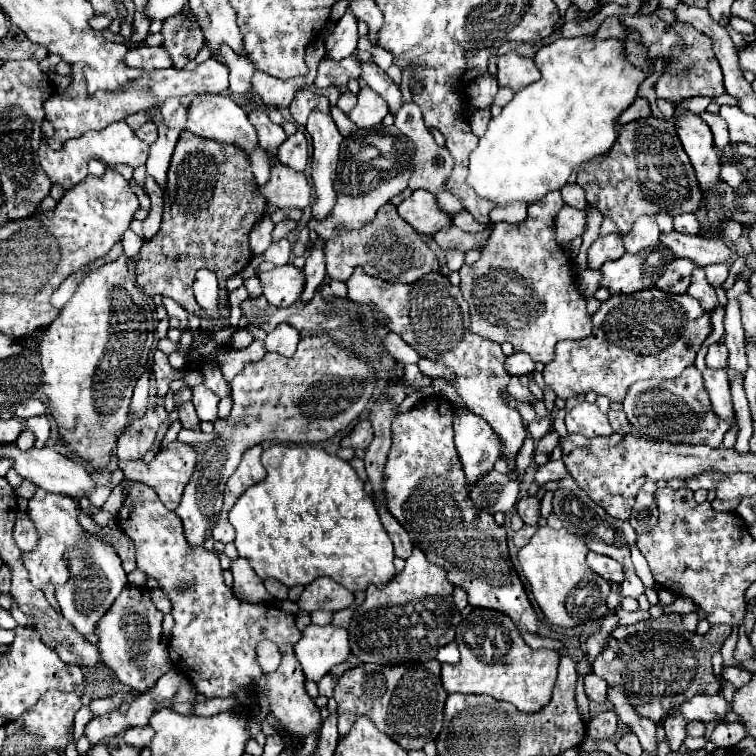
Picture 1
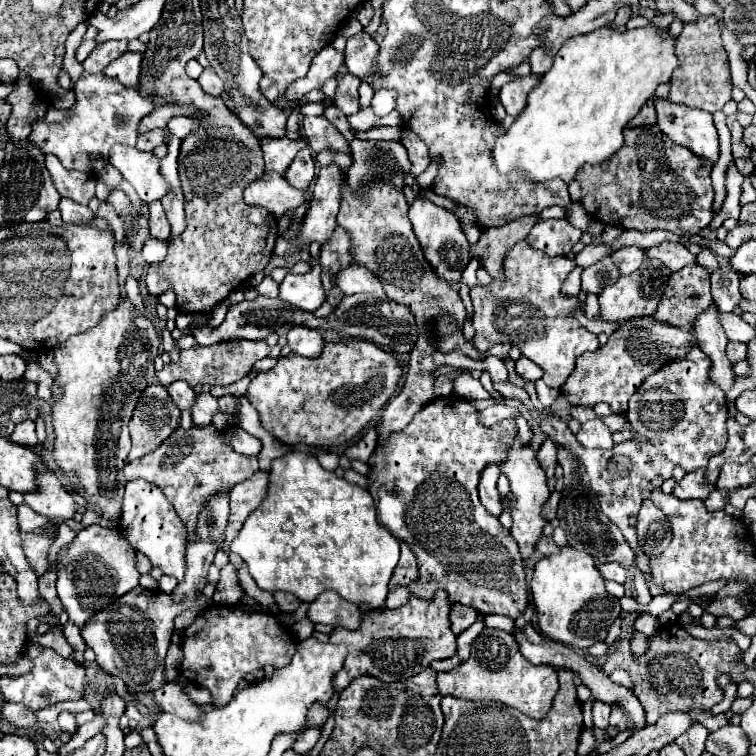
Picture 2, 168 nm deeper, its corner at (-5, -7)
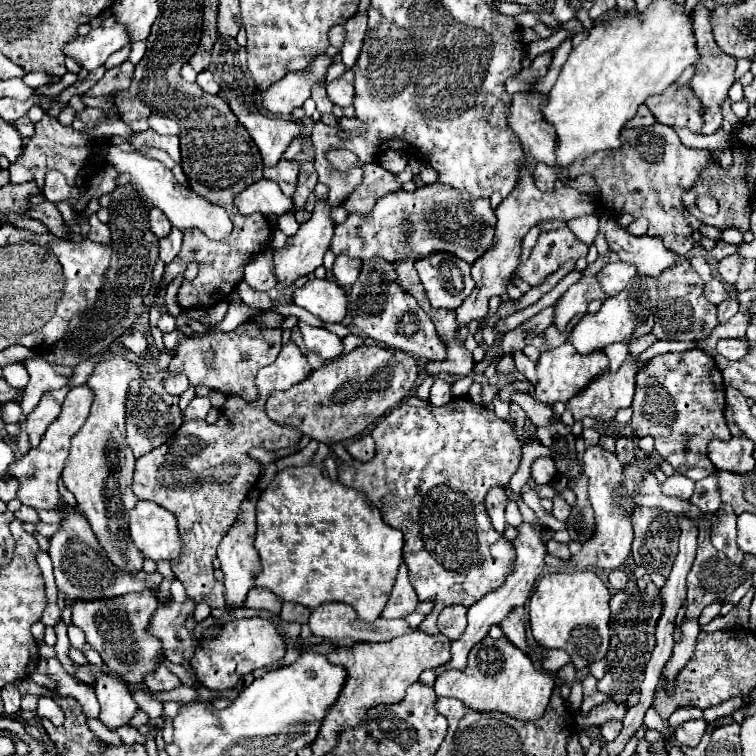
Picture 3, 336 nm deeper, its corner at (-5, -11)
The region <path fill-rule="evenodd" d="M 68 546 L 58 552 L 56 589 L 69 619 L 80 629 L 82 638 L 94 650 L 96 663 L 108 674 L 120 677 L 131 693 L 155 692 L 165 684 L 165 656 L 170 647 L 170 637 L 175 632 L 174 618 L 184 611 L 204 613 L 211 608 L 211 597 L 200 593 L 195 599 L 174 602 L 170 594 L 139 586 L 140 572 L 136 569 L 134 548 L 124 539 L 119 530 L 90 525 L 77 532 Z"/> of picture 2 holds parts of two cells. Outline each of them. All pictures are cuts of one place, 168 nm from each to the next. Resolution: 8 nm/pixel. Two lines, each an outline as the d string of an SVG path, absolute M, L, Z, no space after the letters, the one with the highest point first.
M90 525L77 533L74 540L58 552L55 585L69 619L81 629L89 617L105 605L136 588L140 572L136 569L137 552L119 530Z
M138 585L89 617L80 634L87 646L94 650L95 662L108 674L119 676L129 692L153 693L165 684L165 656L171 645L170 637L175 632L174 618L184 611L204 613L213 606L212 601L211 597L200 593L195 599L176 603L170 594Z

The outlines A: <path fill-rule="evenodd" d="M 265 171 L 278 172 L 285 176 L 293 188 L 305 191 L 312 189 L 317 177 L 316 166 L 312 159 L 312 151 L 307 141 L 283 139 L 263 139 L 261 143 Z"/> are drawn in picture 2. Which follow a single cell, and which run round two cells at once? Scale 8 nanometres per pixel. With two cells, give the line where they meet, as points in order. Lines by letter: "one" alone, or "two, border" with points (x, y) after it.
A: two, border (306, 147), (287, 166), (284, 175)

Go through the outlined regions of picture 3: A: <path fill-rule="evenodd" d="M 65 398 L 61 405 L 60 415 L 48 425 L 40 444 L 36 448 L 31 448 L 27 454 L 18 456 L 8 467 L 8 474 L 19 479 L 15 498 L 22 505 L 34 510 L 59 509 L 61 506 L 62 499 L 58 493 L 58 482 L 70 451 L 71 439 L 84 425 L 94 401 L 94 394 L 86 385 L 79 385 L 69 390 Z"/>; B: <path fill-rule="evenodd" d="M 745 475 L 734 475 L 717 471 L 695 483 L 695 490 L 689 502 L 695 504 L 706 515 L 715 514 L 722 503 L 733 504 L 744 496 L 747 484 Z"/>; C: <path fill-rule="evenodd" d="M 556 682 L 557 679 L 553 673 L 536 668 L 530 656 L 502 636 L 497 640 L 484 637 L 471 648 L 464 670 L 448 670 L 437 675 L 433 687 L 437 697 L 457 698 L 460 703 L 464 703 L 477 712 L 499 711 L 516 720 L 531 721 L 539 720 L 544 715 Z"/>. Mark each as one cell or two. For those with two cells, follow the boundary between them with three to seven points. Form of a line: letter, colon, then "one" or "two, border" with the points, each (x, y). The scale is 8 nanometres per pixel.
A: one
B: two, border (716, 474), (719, 496), (722, 502)
C: one

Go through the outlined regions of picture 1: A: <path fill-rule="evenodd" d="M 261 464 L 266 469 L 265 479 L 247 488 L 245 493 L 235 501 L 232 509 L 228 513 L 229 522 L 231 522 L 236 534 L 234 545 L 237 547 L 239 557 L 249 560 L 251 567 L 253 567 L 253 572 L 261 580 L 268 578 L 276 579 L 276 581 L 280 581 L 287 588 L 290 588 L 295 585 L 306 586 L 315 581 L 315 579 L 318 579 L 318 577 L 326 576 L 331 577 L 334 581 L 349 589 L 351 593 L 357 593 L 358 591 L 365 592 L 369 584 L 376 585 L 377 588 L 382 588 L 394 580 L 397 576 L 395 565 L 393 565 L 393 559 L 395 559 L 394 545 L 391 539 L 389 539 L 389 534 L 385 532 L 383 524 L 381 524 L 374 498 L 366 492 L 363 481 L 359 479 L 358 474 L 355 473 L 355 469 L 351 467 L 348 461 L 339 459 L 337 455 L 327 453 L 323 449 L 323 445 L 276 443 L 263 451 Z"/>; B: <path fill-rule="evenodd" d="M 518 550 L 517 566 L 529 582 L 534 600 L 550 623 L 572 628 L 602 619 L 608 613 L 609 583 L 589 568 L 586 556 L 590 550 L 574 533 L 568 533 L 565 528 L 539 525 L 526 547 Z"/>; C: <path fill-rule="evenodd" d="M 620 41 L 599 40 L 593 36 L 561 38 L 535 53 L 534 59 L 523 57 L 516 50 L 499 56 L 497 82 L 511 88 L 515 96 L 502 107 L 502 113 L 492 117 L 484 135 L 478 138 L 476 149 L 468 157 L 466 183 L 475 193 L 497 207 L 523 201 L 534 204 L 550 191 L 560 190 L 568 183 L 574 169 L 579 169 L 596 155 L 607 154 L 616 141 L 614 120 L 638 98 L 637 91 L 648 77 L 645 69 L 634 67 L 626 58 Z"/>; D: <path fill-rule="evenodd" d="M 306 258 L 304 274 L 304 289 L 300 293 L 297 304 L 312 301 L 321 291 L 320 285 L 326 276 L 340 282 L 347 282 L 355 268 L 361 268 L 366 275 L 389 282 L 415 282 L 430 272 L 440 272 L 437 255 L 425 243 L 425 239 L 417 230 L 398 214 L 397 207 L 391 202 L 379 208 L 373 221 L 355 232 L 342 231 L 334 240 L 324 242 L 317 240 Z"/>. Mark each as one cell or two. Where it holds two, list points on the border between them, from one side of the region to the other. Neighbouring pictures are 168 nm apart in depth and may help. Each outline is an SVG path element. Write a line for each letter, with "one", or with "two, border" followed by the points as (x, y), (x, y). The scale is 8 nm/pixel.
A: one
B: one
C: two, border (534, 59), (533, 62), (538, 68), (540, 76), (515, 92)
D: two, border (326, 242), (322, 247), (326, 275)

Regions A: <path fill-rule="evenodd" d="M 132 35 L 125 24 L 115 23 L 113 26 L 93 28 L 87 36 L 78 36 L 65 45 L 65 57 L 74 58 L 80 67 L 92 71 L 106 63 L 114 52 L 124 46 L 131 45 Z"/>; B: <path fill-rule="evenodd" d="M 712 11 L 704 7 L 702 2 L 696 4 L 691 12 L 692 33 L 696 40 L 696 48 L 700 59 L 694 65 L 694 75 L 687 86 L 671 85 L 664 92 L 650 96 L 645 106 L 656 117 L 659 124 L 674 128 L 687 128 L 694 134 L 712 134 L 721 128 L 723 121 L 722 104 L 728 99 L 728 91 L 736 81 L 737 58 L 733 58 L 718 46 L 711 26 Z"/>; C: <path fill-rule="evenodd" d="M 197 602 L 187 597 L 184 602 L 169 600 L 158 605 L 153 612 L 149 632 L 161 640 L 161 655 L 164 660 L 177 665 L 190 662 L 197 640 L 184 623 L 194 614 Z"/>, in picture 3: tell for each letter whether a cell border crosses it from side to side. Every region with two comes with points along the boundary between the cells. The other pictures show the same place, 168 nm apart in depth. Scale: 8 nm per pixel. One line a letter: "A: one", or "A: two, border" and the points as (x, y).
A: one
B: two, border (687, 86), (700, 104), (702, 132)
C: one

